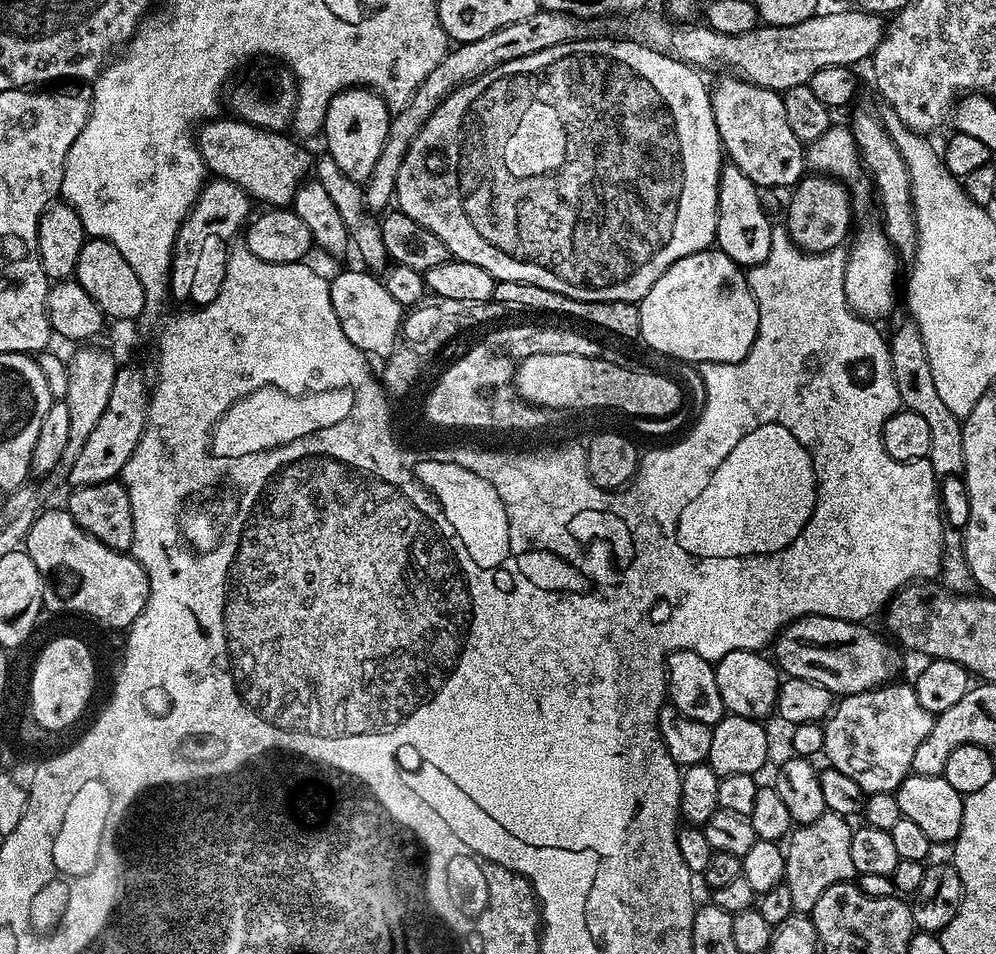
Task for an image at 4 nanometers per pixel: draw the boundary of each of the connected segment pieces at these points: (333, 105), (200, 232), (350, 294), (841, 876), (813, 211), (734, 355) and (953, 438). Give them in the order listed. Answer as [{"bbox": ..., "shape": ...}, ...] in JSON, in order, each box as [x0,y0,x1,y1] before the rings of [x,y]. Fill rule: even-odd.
[{"bbox":[322,90,390,182],"shape":[[[345,90],[338,92],[326,110],[322,137],[327,155],[338,162],[342,174],[367,182],[372,173],[372,164],[378,162],[380,148],[386,146],[386,134],[390,109],[380,98],[379,92],[371,90]]]},{"bbox":[170,178,254,301],"shape":[[[212,178],[205,183],[200,193],[196,195],[196,201],[193,202],[191,210],[188,211],[188,217],[180,224],[176,241],[172,247],[170,296],[173,301],[175,299],[188,300],[195,294],[196,278],[200,274],[202,256],[208,240],[211,237],[218,237],[228,242],[235,238],[236,231],[238,231],[238,236],[249,219],[248,211],[252,207],[254,207],[254,204],[248,193],[234,182]]]},{"bbox":[329,270,406,358],"shape":[[[367,270],[359,271],[340,272],[336,277],[333,275],[329,279],[330,302],[334,306],[334,314],[338,314],[338,326],[342,326],[342,334],[346,334],[346,338],[350,338],[350,342],[354,342],[354,346],[358,346],[358,350],[365,356],[369,358],[391,357],[401,339],[400,325],[406,315],[405,309],[401,308],[398,302],[394,302],[394,297],[390,295],[390,290],[386,290],[383,279],[379,275]]]},{"bbox":[784,811,857,913],"shape":[[[827,811],[822,814],[822,818],[818,818],[818,822],[799,825],[787,837],[784,854],[784,881],[792,896],[793,909],[797,913],[811,913],[812,908],[818,906],[818,898],[822,898],[822,894],[826,894],[826,890],[830,890],[830,886],[851,881],[857,875],[854,870],[854,862],[850,859],[850,838],[854,828],[853,825],[848,824],[851,823],[845,817],[839,816],[836,812]]]},{"bbox":[786,175,854,252],"shape":[[[805,175],[791,189],[790,195],[792,201],[788,204],[786,227],[790,238],[803,252],[829,252],[841,247],[849,239],[850,229],[854,224],[852,201],[847,191],[832,177]]]},{"bbox":[638,247,758,366],"shape":[[[715,247],[707,248],[698,254],[686,254],[686,258],[678,258],[650,286],[646,295],[638,301],[640,306],[639,339],[645,340],[656,352],[664,356],[673,356],[676,360],[689,360],[693,366],[706,362],[715,364],[737,364],[748,356],[750,346],[756,341],[758,334],[758,306],[748,285],[745,269],[741,268]]]},{"bbox":[887,318,966,481],"shape":[[[911,318],[904,321],[887,337],[888,353],[892,363],[894,382],[898,386],[901,405],[907,411],[919,414],[930,429],[930,454],[927,460],[931,462],[934,474],[941,481],[960,478],[964,475],[966,453],[962,450],[962,434],[964,426],[961,417],[950,414],[950,410],[938,395],[934,386],[934,374],[930,374],[930,362],[926,354],[926,342],[922,342],[922,334]]]}]

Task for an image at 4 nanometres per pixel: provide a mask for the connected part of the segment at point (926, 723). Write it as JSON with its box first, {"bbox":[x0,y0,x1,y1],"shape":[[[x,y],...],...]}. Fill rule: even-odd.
{"bbox":[823,683,933,794],"shape":[[[896,683],[881,684],[879,688],[843,697],[823,721],[823,755],[828,756],[827,763],[854,778],[865,794],[895,793],[911,773],[914,754],[933,724],[933,713],[922,710],[915,687],[911,683]]]}

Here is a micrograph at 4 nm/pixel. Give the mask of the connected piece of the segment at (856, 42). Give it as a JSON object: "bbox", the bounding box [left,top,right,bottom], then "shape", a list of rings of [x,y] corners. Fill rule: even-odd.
{"bbox":[631,10,886,94],"shape":[[[641,10],[631,17],[631,39],[700,70],[728,67],[724,69],[739,76],[741,80],[748,80],[751,84],[757,84],[781,94],[794,86],[807,84],[810,78],[814,78],[814,74],[818,74],[818,70],[822,70],[826,66],[856,66],[859,60],[867,61],[875,52],[878,42],[884,37],[886,27],[885,21],[881,17],[874,16],[870,12],[859,10],[853,10],[853,12],[821,11],[815,16],[806,18],[806,22],[798,22],[794,26],[769,24],[757,26],[746,34],[727,36],[707,26],[695,28],[692,22],[677,22],[665,15],[663,11],[660,11],[661,13],[648,11]]]}

